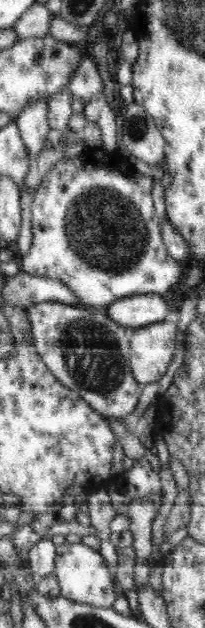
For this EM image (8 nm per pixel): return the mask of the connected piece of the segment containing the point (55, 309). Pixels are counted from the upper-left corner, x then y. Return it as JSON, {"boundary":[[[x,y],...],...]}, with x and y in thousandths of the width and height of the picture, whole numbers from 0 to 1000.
{"boundary":[[[215,478],[122,490],[146,510],[161,549],[259,600],[356,621],[502,666],[615,666],[678,640],[702,615],[649,600],[634,581],[634,525],[541,510],[507,494]]]}

